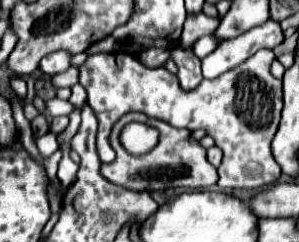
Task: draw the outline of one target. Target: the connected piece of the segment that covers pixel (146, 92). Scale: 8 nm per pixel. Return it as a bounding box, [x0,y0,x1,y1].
[79,50,283,188]

